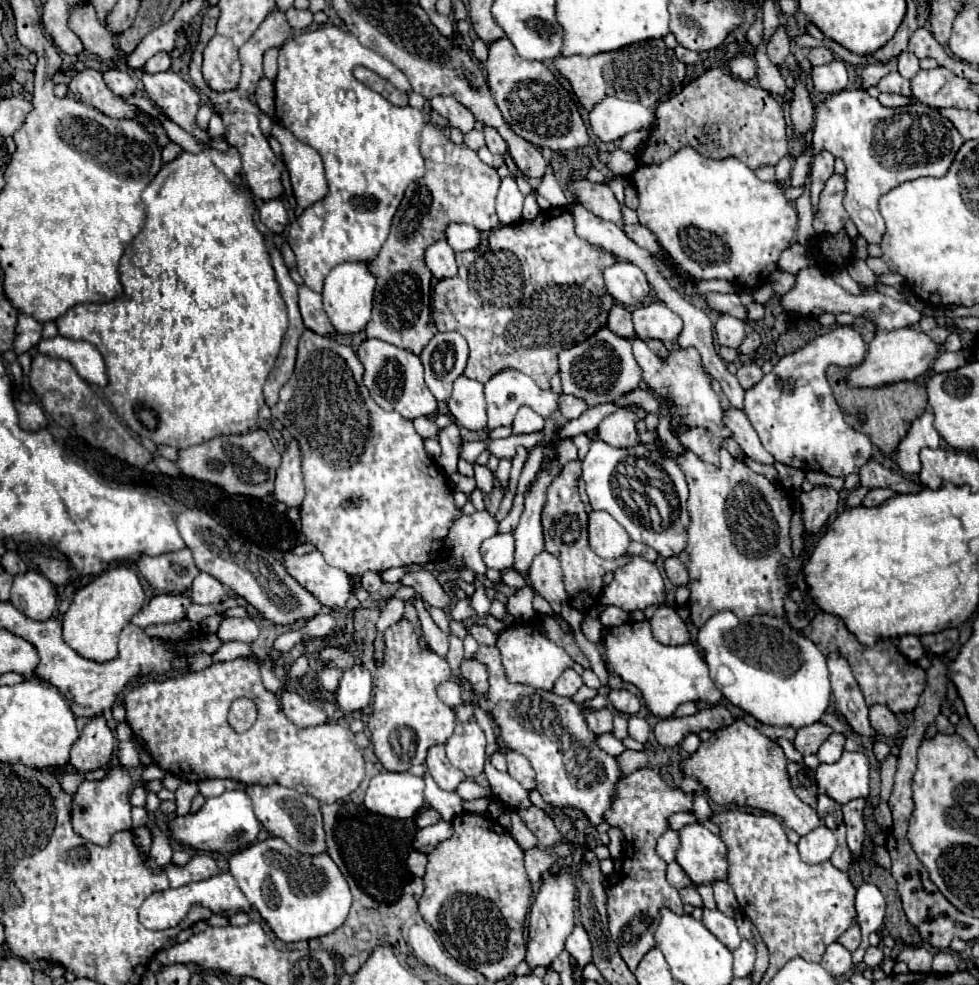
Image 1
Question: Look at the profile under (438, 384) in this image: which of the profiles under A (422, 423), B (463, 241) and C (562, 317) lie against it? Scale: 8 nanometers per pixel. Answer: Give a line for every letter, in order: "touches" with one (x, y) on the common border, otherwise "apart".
A: apart
B: apart
C: touches (465, 341)

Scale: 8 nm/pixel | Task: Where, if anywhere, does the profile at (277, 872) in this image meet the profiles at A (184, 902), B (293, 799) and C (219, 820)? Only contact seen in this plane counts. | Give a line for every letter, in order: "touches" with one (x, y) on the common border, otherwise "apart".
A: touches (240, 889)
B: touches (296, 849)
C: touches (242, 849)

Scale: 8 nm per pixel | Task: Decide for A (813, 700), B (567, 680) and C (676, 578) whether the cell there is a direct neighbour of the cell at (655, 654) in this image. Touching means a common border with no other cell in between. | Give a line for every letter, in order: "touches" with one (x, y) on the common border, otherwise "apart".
A: touches (709, 674)
B: apart
C: apart

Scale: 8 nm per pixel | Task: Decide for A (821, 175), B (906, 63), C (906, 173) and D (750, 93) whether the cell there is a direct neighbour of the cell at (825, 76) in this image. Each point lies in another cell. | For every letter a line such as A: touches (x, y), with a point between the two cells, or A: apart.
A: apart
B: apart
C: touches (834, 93)
D: apart

